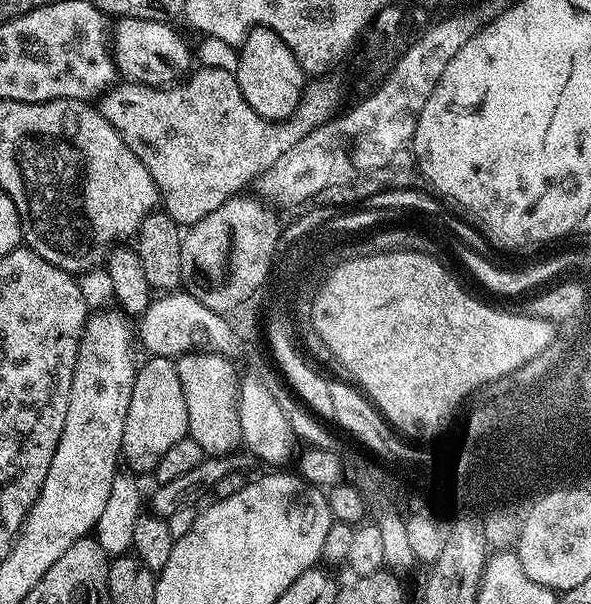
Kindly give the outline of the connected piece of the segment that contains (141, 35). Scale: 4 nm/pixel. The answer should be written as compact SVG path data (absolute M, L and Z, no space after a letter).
M120 17L113 30L111 46L118 73L130 81L152 88L167 88L184 81L193 68L191 52L186 42L172 28L170 23Z

